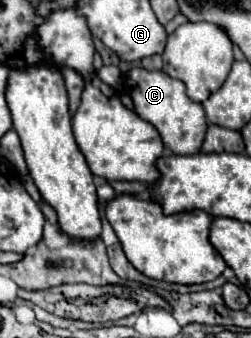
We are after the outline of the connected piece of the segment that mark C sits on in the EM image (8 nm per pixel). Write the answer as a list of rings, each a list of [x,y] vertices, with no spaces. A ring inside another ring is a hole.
[[[134,68],[126,74],[126,84],[130,88],[130,96],[134,100],[136,114],[156,126],[166,148],[170,148],[174,154],[198,154],[200,152],[204,144],[206,128],[208,128],[206,112],[202,104],[186,96],[182,82],[170,78],[168,74],[160,70]]]

